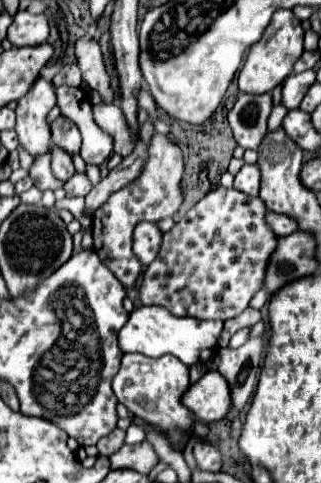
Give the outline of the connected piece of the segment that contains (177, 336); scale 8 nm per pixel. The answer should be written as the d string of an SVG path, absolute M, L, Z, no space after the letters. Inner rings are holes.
M141 306L129 314L127 324L119 330L119 348L123 352L139 352L149 358L171 354L183 364L205 364L217 350L217 338L223 322L197 322L195 318L179 318L161 306Z

